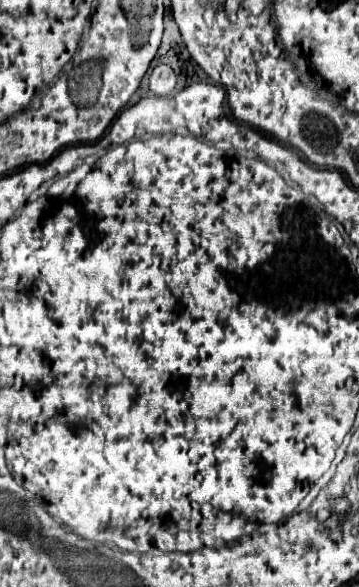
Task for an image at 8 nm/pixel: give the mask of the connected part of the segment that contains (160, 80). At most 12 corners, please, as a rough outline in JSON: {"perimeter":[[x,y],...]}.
{"perimeter":[[168,64],[150,74],[150,90],[166,96],[176,88],[176,74]]}

